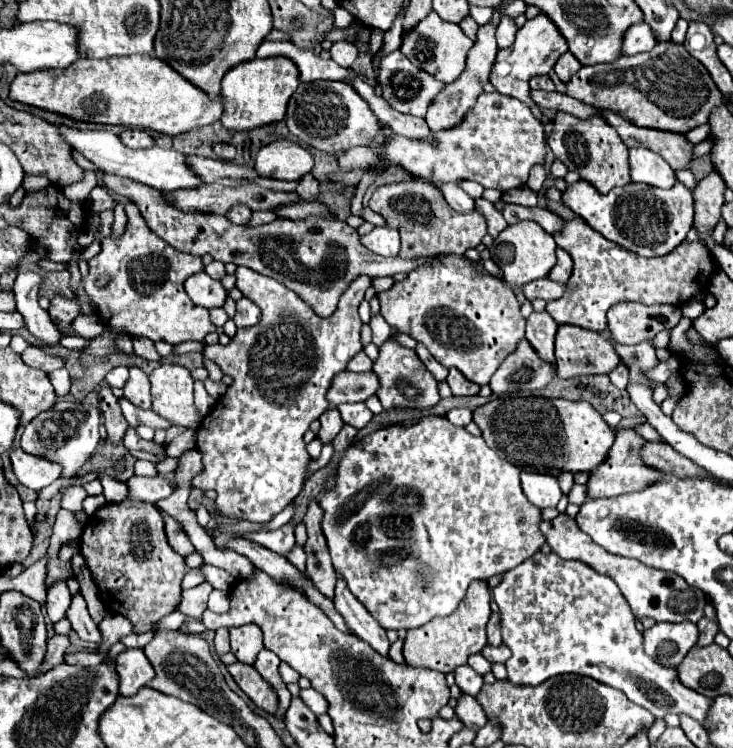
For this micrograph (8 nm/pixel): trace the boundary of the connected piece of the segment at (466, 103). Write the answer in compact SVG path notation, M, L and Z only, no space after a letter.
M500 8L494 10L494 22L488 24L488 26L480 26L478 30L478 40L474 42L472 50L468 52L468 70L452 84L444 86L444 90L440 90L440 94L432 100L432 106L428 106L428 114L426 114L426 122L430 126L430 130L438 132L438 130L446 130L446 128L452 128L460 122L460 118L464 118L464 114L472 108L472 104L476 102L478 94L482 92L482 84L488 82L488 76L490 76L490 70L492 70L492 64L494 64L494 58L498 54L498 48L496 48L496 26L500 22Z

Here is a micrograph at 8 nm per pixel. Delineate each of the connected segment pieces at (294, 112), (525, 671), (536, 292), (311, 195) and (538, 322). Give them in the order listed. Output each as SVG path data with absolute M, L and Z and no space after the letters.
M316 80L298 86L298 90L288 100L286 126L290 134L294 134L304 146L312 146L330 154L354 146L370 146L380 130L378 118L350 84L328 80Z
M534 554L520 566L508 570L502 582L492 590L492 596L502 616L502 640L512 650L506 672L508 682L516 686L538 686L544 680L558 674L582 674L590 676L606 686L622 690L634 704L650 710L656 718L664 714L688 714L704 726L708 706L712 698L706 698L680 684L676 670L660 666L654 658L644 654L644 636L636 630L636 620L628 608L628 602L620 594L616 582L608 576L598 574L590 566L578 560L562 560L556 554Z
M540 278L540 280L534 280L524 286L524 296L528 300L542 298L542 300L550 302L550 300L558 300L564 294L564 288L566 286L560 282L552 282L550 278Z
M306 174L300 182L298 182L298 188L296 188L296 194L298 194L298 198L300 200L316 200L318 198L318 192L320 192L320 188L318 188L318 182L314 180L314 176L312 174Z
M532 312L526 320L526 340L534 346L536 354L544 358L544 362L554 362L554 334L556 322L548 312Z

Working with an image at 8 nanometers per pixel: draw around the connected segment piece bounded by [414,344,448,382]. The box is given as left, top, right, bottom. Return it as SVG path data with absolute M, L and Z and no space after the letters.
M416 346L416 350L414 350L416 354L418 354L418 358L424 362L424 366L432 372L432 376L438 380L438 382L446 382L446 376L448 376L448 368L444 368L442 364L438 364L434 358L432 358L432 354L428 354L428 350L424 348L424 346Z

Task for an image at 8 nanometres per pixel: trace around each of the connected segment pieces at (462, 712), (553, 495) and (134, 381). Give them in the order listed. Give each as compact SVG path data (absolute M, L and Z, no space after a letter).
M462 694L458 698L456 716L464 722L466 728L472 728L472 730L480 730L480 726L484 726L488 722L488 716L484 714L478 700L474 696L468 696L468 694Z
M522 472L520 480L522 480L522 490L524 490L526 498L538 508L546 508L546 506L556 508L558 500L562 498L558 478L554 478L550 474Z
M130 368L130 380L126 382L124 398L132 402L134 406L140 406L144 410L152 408L152 398L150 398L150 380L148 374L140 368Z

